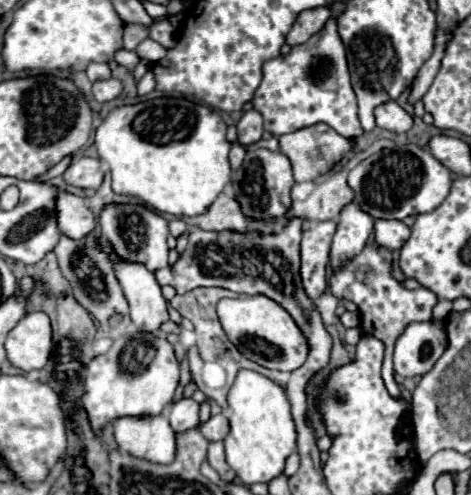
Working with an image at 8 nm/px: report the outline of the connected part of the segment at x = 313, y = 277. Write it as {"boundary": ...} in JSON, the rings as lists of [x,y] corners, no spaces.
{"boundary":[[[332,220],[320,222],[302,232],[300,276],[304,292],[310,300],[316,300],[326,292],[326,268],[330,262],[330,242],[334,232],[336,224]]]}

